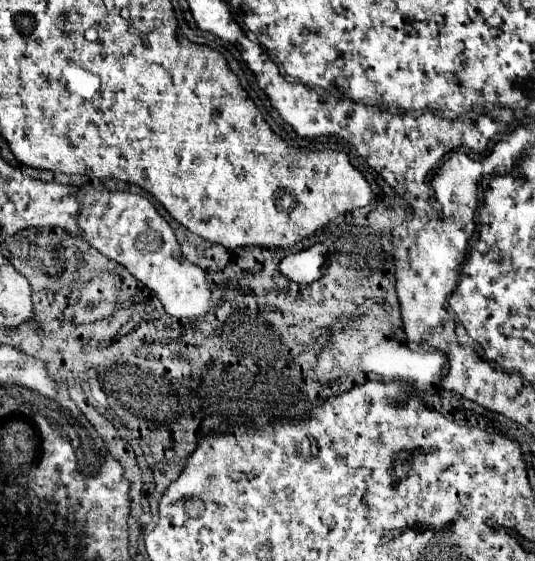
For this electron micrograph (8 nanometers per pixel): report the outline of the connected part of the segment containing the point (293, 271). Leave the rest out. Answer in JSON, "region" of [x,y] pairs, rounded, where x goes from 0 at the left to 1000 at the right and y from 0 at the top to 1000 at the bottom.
{"region":[[[587,435],[557,453],[542,453],[523,467],[523,485],[557,506],[591,503],[609,485],[609,449],[606,435]]]}

